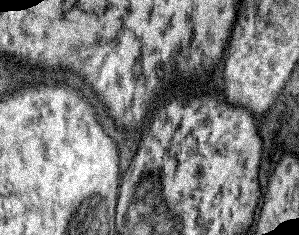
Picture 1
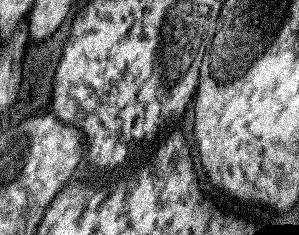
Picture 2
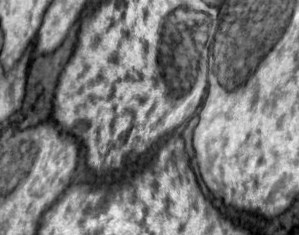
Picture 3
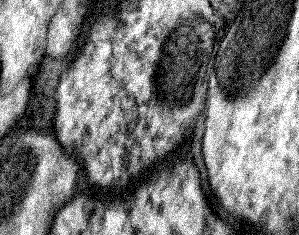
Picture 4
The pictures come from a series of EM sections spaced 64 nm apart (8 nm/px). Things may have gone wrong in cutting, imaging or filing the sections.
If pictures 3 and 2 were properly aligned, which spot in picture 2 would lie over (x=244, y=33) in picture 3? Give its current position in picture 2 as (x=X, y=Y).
(x=242, y=39)

